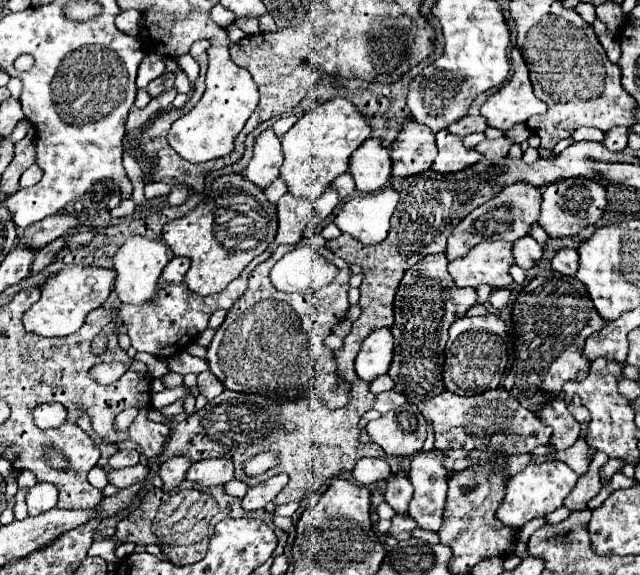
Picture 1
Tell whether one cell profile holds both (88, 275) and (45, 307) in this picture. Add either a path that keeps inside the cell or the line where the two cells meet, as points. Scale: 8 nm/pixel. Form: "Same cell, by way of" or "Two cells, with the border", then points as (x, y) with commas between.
Same cell, by way of (75, 281), (65, 296)

